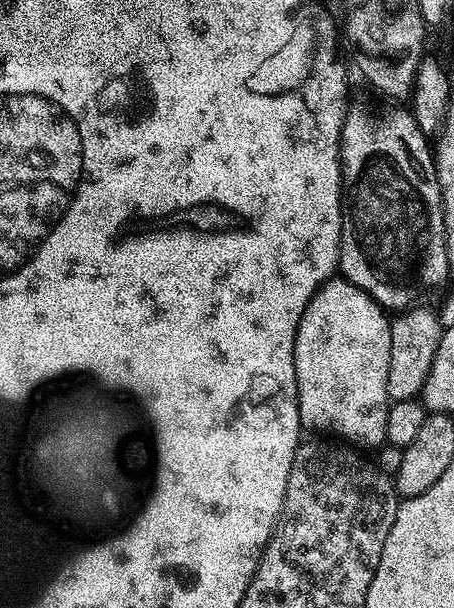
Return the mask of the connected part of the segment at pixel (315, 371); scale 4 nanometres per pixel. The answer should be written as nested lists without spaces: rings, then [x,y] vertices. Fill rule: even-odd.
[[[334,277],[321,284],[299,321],[295,337],[293,356],[302,428],[326,431],[329,434],[326,436],[336,437],[357,449],[377,449],[385,443],[387,413],[391,402],[387,393],[387,373],[391,369],[390,322],[386,308],[349,279]]]

